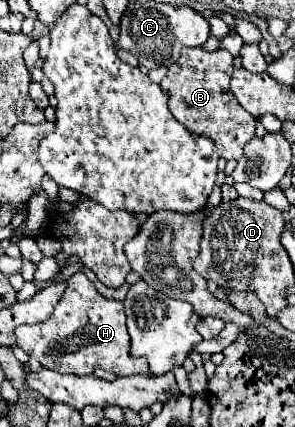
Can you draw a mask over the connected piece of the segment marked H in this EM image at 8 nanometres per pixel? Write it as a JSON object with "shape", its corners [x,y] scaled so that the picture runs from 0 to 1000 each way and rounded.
{"shape":[[[278,637],[224,656],[224,679],[163,749],[122,763],[61,763],[54,806],[142,857],[210,876],[312,876],[325,862],[359,862],[393,881],[508,876],[495,838],[454,838],[441,829],[420,707],[339,693]]]}

